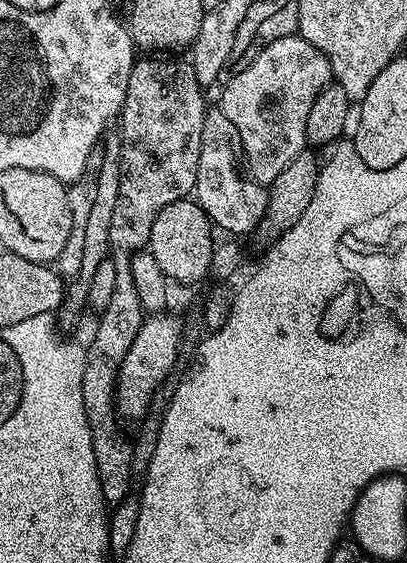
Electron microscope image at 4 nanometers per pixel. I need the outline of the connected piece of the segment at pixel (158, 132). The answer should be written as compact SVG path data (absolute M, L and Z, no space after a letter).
M170 57L135 58L134 67L130 70L126 96L122 106L120 124L120 142L122 159L120 165L120 189L116 197L116 209L112 209L112 225L110 226L110 250L112 262L116 269L116 285L112 288L112 297L108 305L97 316L98 328L94 331L90 343L86 347L86 364L84 365L84 417L88 417L88 429L92 437L92 453L96 457L96 477L100 481L100 493L106 498L107 504L117 505L131 494L132 476L132 443L122 436L123 424L118 417L118 409L114 405L114 390L118 387L118 371L122 367L128 349L132 349L132 341L136 333L140 333L144 312L140 305L140 296L136 294L136 284L132 282L130 259L136 252L143 250L150 242L152 225L156 225L156 217L172 201L187 198L196 185L196 173L200 165L200 133L204 133L204 117L208 110L207 92L196 77L192 65L185 58L166 59Z

